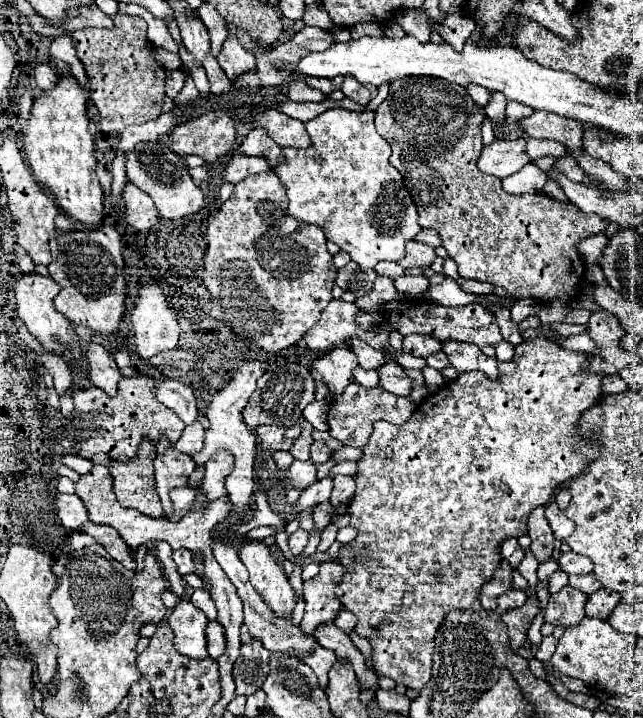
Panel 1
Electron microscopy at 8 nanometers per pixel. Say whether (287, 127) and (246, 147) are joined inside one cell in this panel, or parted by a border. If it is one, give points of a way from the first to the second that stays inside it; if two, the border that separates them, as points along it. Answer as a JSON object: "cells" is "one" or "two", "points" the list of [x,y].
{"cells":"two","points":[[251,129],[262,128],[267,133],[267,136],[278,147],[282,148]]}

